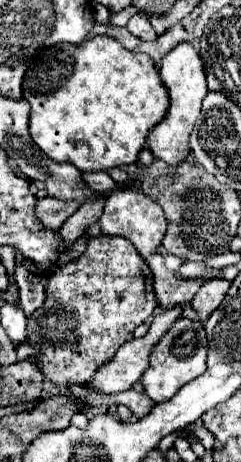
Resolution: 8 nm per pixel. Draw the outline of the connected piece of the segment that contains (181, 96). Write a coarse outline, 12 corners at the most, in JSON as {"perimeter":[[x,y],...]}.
{"perimeter":[[188,41],[160,61],[170,105],[148,135],[168,165],[188,137],[208,93],[204,63]]}

